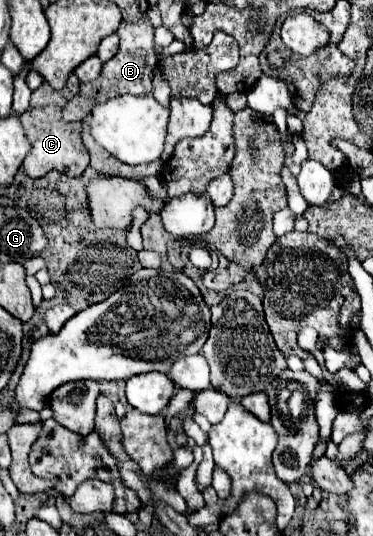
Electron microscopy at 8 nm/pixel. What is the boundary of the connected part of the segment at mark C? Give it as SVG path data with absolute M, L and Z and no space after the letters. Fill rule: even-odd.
M75 74L69 76L69 82L63 90L51 90L47 82L43 82L33 94L31 94L31 106L27 114L21 116L23 130L27 134L27 140L31 142L31 150L23 160L23 172L31 178L41 178L49 170L59 170L65 176L81 176L85 168L89 166L89 152L81 140L81 122L65 122L61 118L63 106L79 92L79 78Z

